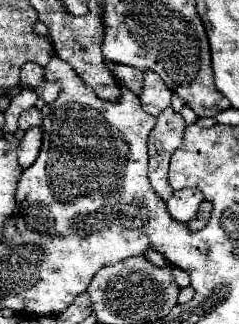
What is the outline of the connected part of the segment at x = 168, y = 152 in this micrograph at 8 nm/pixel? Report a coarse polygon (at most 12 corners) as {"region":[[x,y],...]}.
{"region":[[171,106],[149,134],[149,180],[171,198],[169,160],[181,146],[185,120]]}

